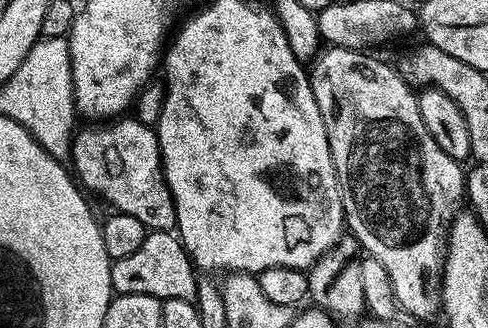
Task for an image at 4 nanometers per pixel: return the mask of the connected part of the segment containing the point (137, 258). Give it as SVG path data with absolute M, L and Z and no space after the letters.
M157 229L148 232L141 247L137 247L133 255L125 255L125 259L111 262L109 285L116 294L153 295L161 302L169 299L194 302L201 289L195 282L195 273L197 274L196 266L178 236L174 232Z

